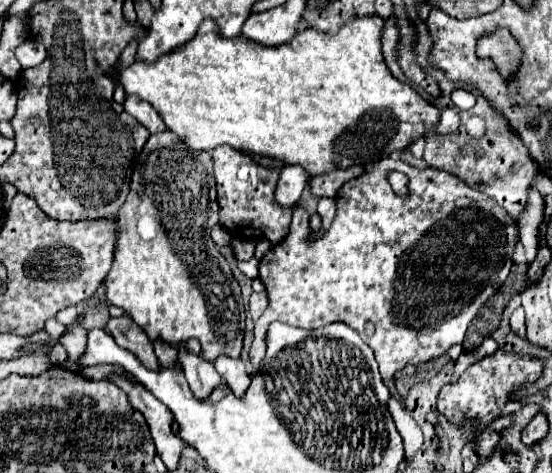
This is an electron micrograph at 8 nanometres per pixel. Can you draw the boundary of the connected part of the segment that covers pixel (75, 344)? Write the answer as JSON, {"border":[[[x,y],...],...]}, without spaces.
{"border":[[[83,324],[75,326],[73,332],[69,332],[69,334],[65,334],[61,338],[61,344],[67,348],[71,360],[79,360],[81,358],[81,354],[85,352],[85,342],[87,342],[87,332],[85,332]]]}

